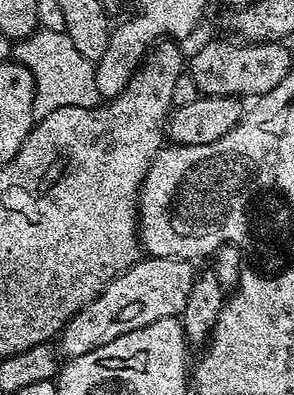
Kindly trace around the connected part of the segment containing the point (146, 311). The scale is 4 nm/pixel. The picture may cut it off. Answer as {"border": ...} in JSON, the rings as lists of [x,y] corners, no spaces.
{"border":[[[155,256],[139,258],[62,327],[61,355],[73,358],[88,354],[91,350],[100,350],[100,346],[108,346],[108,342],[120,338],[120,334],[140,330],[152,322],[160,322],[160,318],[178,316],[184,310],[184,302],[188,302],[188,290],[192,290],[196,275],[194,267],[189,260]]]}

